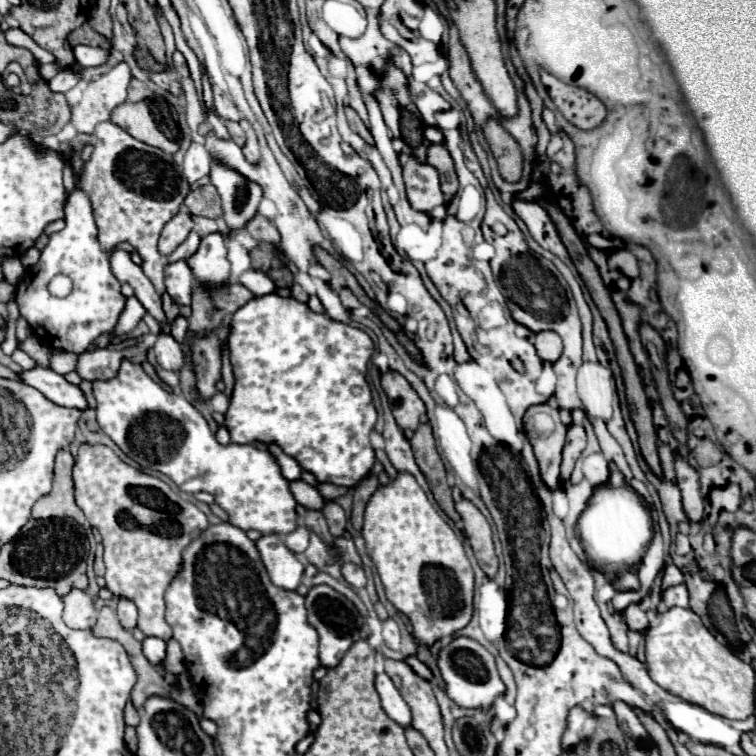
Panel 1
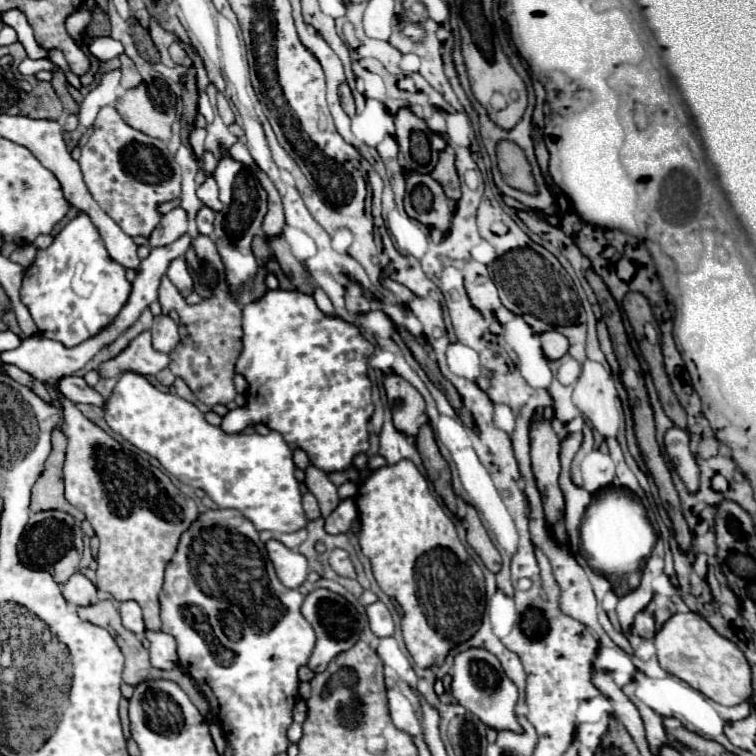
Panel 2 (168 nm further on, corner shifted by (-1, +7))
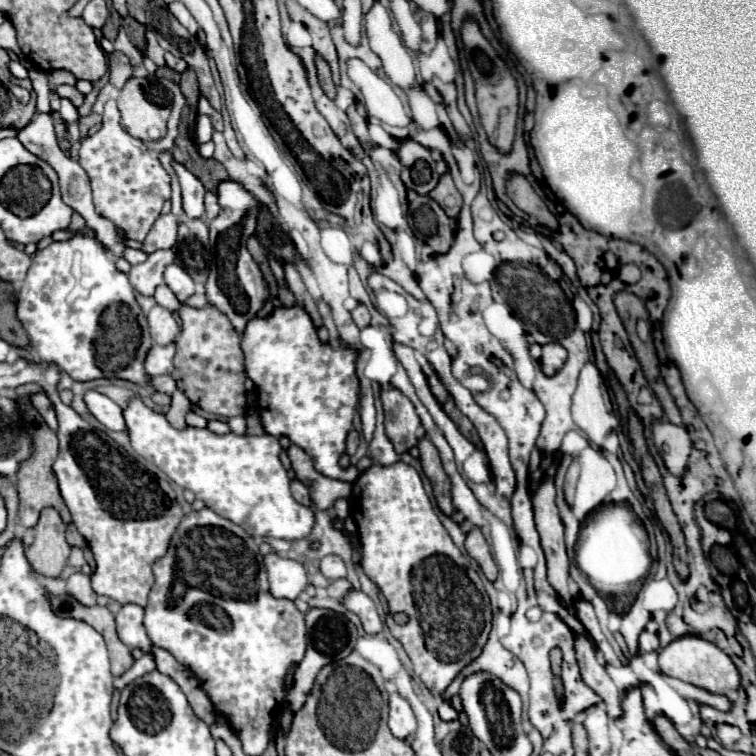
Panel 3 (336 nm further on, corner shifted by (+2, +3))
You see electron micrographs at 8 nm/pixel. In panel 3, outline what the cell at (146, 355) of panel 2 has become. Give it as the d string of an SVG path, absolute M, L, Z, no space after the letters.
M154 345L148 353L148 359L146 359L146 371L148 375L156 377L156 375L170 375L172 369L174 369L174 363L172 363L172 357L176 353L176 345Z

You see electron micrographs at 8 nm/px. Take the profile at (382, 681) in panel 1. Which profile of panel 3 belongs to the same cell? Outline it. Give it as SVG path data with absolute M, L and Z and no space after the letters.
M398 693L390 695L390 717L388 717L390 731L396 739L406 739L412 733L416 733L416 717L404 697Z

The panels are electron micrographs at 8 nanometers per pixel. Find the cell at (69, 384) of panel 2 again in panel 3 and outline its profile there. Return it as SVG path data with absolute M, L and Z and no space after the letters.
M88 391L86 393L86 405L90 409L90 413L106 427L112 431L126 431L126 423L124 423L124 415L122 409L106 395L98 393L98 391Z

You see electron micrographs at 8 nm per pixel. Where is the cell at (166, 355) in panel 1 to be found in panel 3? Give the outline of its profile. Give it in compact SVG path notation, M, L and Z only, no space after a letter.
M154 305L148 313L148 325L150 325L150 333L152 333L152 339L156 345L168 345L176 339L180 327L174 319L174 315L160 307L160 305Z

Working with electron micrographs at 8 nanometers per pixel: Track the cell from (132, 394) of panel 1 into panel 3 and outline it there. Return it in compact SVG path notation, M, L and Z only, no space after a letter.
M134 399L128 405L128 409L124 409L124 419L126 419L130 441L132 441L132 447L136 453L140 453L146 461L150 461L158 469L162 469L176 485L180 485L182 489L190 489L196 495L196 499L202 499L206 503L208 509L212 509L214 513L220 513L220 517L228 517L230 521L240 525L248 535L294 541L294 539L306 539L312 533L314 511L312 511L312 507L300 505L292 496L290 477L278 459L280 443L276 437L272 437L272 435L238 437L234 433L214 435L206 429L194 429L194 427L178 431L178 429L170 427L170 423L166 421L164 415L154 413L140 399Z

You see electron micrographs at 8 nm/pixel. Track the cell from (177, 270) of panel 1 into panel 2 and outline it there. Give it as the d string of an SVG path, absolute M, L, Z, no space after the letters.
M183 257L175 259L175 261L169 265L167 277L169 277L171 283L179 289L179 293L183 293L183 297L187 297L187 295L193 291L193 279L191 279L191 275L189 275L189 269L187 269L187 263L185 263Z

